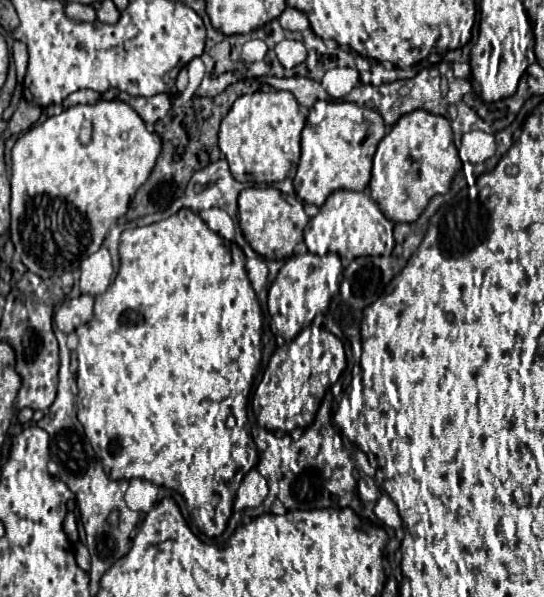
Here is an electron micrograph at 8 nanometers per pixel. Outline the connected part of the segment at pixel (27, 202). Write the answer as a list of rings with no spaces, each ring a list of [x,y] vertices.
[[[122,100],[78,104],[34,124],[12,148],[12,224],[10,234],[22,264],[40,278],[62,276],[94,254],[108,228],[126,214],[136,190],[148,180],[162,150],[162,138]]]

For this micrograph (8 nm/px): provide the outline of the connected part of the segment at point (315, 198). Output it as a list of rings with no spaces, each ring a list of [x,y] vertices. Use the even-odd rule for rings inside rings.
[[[318,100],[308,114],[302,130],[302,158],[294,176],[294,190],[306,204],[322,206],[336,190],[366,190],[370,182],[372,156],[384,138],[386,126],[376,110],[362,108],[354,102]]]

